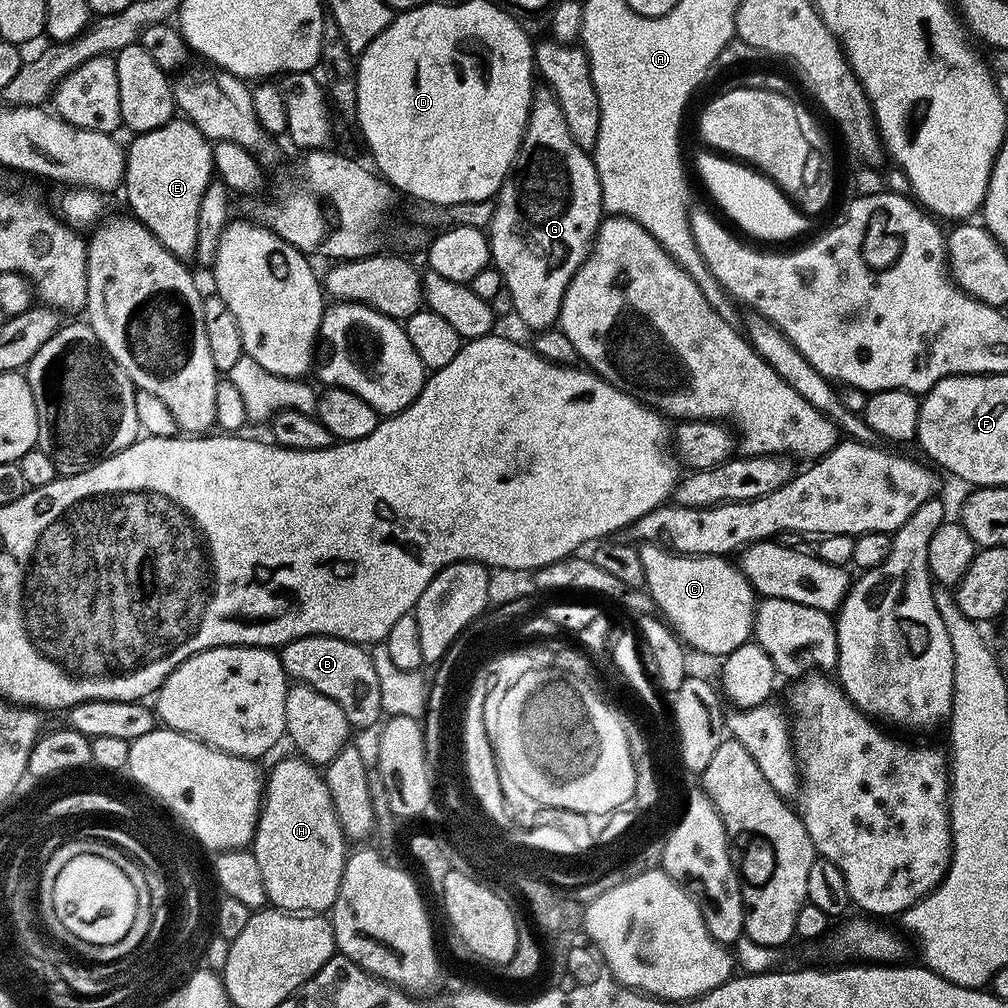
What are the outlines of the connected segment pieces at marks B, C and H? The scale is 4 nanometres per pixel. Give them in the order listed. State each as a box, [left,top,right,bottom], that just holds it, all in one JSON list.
[[278,636,382,729],[640,544,758,658],[250,754,346,914]]

